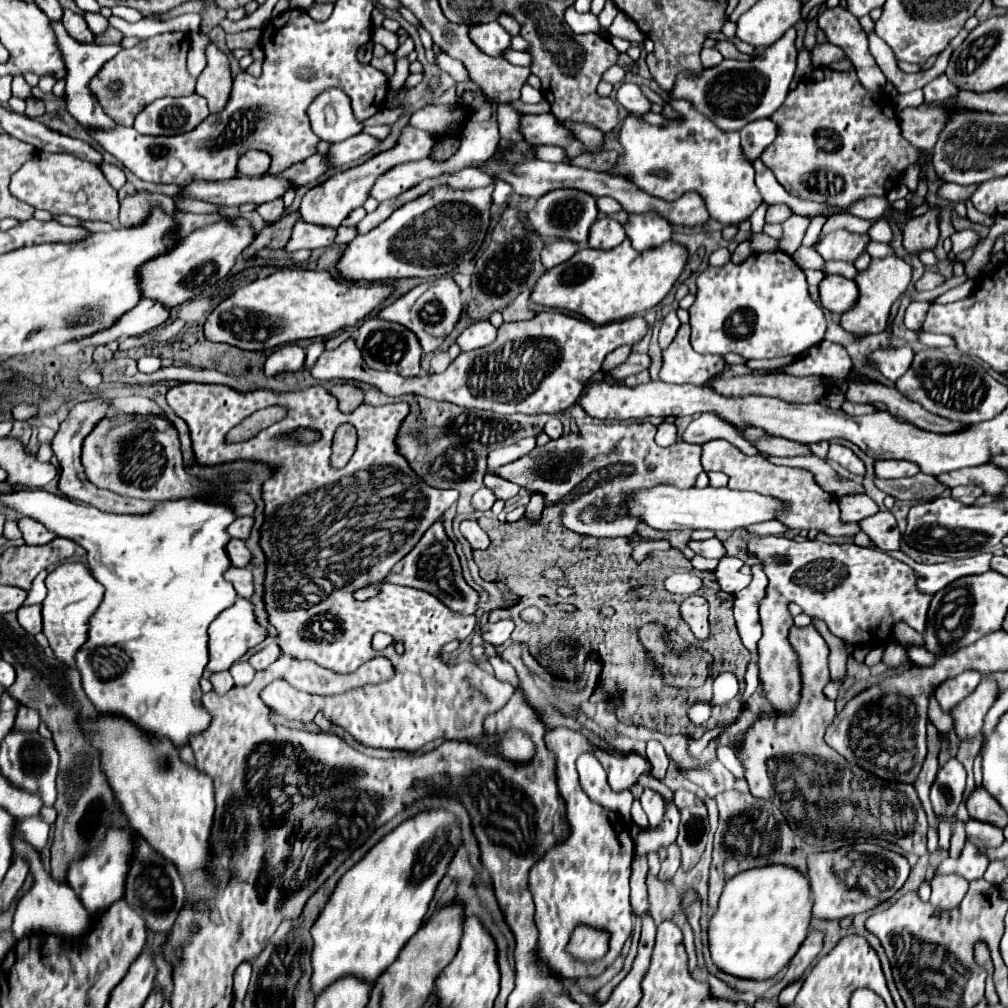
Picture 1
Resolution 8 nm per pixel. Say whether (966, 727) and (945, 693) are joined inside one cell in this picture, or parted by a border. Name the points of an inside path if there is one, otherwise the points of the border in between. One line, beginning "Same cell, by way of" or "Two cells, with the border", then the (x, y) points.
Two cells, with the border (951, 714), (951, 711), (955, 710), (955, 707), (958, 707), (959, 703), (962, 703), (980, 685), (982, 676)

